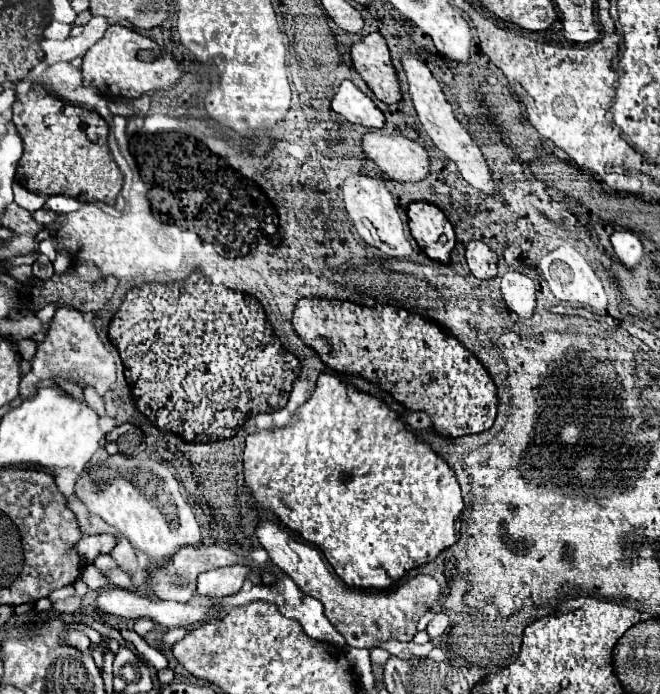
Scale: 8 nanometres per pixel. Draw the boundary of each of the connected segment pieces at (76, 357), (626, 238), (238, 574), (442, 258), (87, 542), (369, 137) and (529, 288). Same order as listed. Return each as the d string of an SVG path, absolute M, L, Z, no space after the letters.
M62 306L56 310L50 322L50 328L46 332L46 338L44 342L38 344L30 364L32 364L32 370L26 376L22 376L22 382L20 382L22 400L26 400L26 396L32 396L38 390L36 384L40 380L50 380L54 376L64 380L80 378L86 384L94 386L100 396L104 396L106 390L116 382L116 364L110 350L98 338L94 324L88 322L80 310L70 306Z
M616 230L612 236L610 236L610 242L616 250L616 256L620 258L620 262L626 266L626 268L634 268L642 254L644 254L644 248L642 248L642 242L640 238L630 232L630 230Z
M232 564L224 568L216 568L198 576L198 594L208 598L224 598L232 596L242 588L244 578L250 568L244 564Z
M430 202L408 204L408 226L418 246L438 262L450 262L454 248L454 228L444 212Z
M98 534L98 536L84 536L78 544L76 544L76 550L82 558L84 564L92 564L96 556L100 554L108 554L114 546L118 544L116 536L112 534Z
M370 132L362 138L362 148L388 178L398 182L418 182L430 172L430 158L422 144L404 136L384 136Z
M508 272L502 276L502 298L506 306L522 318L530 318L536 308L534 282L520 272Z

